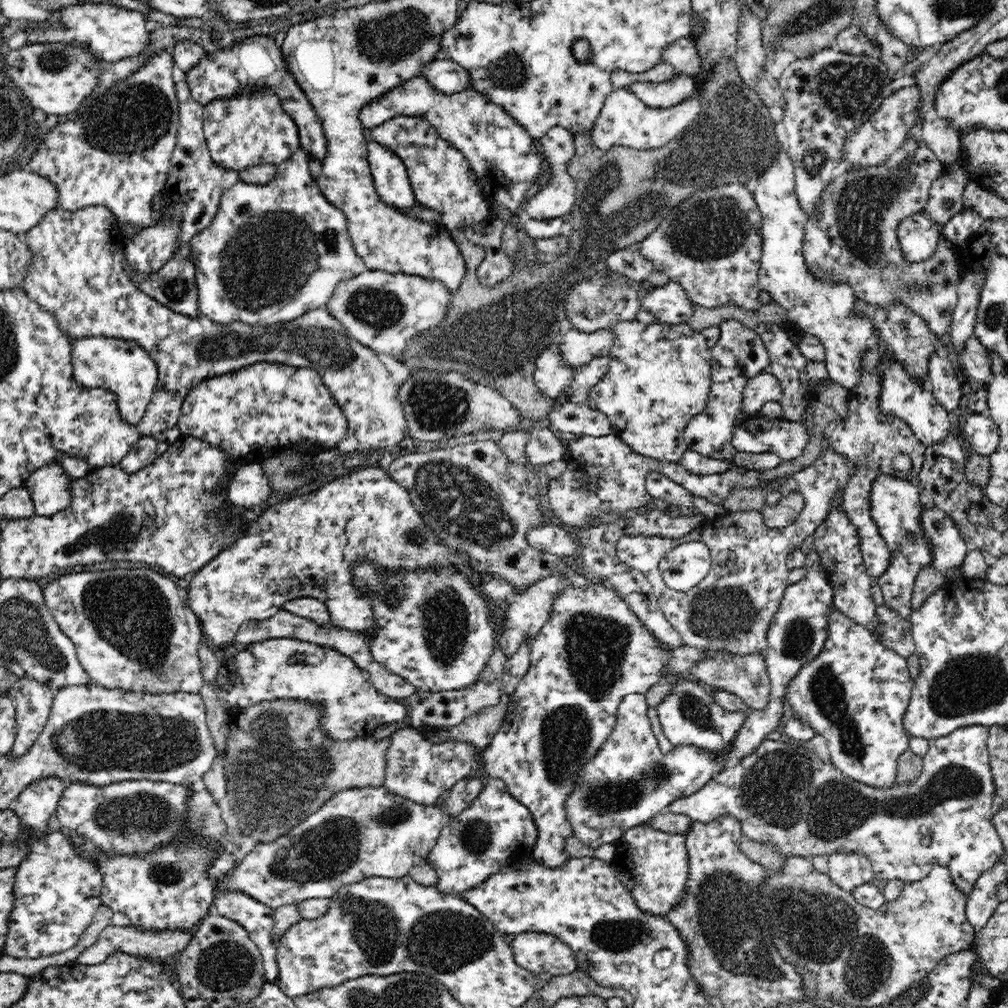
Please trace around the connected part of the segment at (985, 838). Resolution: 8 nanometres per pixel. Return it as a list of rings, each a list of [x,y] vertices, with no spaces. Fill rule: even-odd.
[[[968,725],[962,728],[956,728],[948,736],[931,738],[929,740],[928,752],[923,756],[923,769],[920,776],[917,776],[909,783],[900,784],[896,782],[890,788],[874,788],[848,778],[848,776],[842,774],[831,762],[823,761],[819,756],[816,756],[816,753],[807,744],[796,745],[766,739],[750,756],[744,756],[735,766],[724,768],[724,770],[716,773],[713,778],[708,780],[708,784],[704,784],[698,792],[694,792],[691,796],[684,796],[684,798],[674,800],[666,811],[689,816],[693,822],[701,822],[702,824],[708,824],[708,822],[716,820],[722,814],[731,814],[739,820],[741,831],[746,838],[754,842],[772,844],[774,845],[774,849],[786,858],[790,856],[812,858],[821,855],[830,856],[837,853],[858,853],[864,855],[868,857],[872,864],[873,873],[878,884],[892,880],[900,880],[904,884],[917,882],[928,876],[931,870],[937,865],[942,866],[948,868],[948,871],[952,874],[954,885],[967,897],[974,890],[974,886],[980,879],[980,876],[998,862],[1004,850],[1002,841],[1000,841],[997,830],[993,825],[994,810],[998,799],[995,794],[995,786],[989,763],[990,755],[987,749],[988,735],[988,727]]]

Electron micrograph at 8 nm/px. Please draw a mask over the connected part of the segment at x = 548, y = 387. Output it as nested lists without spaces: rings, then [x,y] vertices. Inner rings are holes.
[[[550,344],[536,360],[535,366],[534,383],[546,397],[552,400],[560,396],[572,384],[577,371],[564,365],[557,344]]]

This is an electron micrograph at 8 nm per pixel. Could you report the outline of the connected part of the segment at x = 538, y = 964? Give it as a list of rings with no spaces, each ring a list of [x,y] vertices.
[[[520,933],[509,941],[518,967],[535,976],[545,972],[553,976],[568,975],[578,969],[572,949],[553,934]]]

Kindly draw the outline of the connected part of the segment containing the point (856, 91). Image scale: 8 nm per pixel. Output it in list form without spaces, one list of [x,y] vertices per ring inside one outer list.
[[[833,47],[796,59],[782,72],[777,82],[785,100],[783,124],[788,136],[787,153],[794,165],[795,193],[804,214],[812,218],[820,212],[822,193],[832,182],[832,170],[842,161],[847,134],[864,124],[880,108],[882,101],[893,93],[890,87],[892,73],[877,54],[851,55]]]

